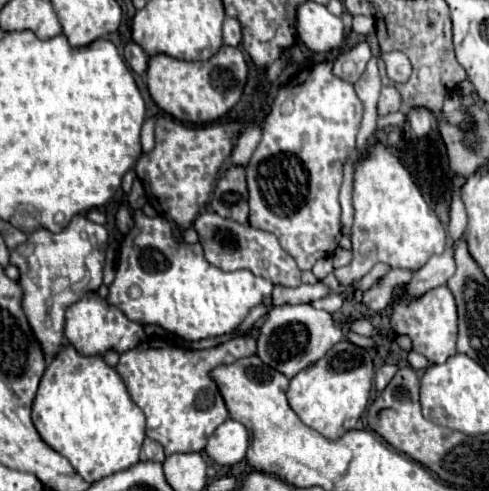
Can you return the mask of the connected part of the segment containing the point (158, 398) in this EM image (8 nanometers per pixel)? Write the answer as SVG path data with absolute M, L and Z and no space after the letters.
M252 329L248 335L240 335L206 351L164 345L148 349L136 347L128 353L122 353L116 371L122 375L128 393L146 415L146 435L158 441L166 455L202 451L216 427L230 417L210 373L218 365L228 365L242 357L256 355L258 335L260 329Z

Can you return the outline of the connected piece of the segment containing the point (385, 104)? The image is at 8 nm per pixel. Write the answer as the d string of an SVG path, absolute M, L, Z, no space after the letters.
M382 87L380 99L378 99L378 115L388 115L392 111L400 111L402 97L396 87Z

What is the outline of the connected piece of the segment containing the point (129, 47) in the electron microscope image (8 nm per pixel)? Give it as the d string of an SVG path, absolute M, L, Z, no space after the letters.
M128 41L128 43L124 45L124 59L126 59L128 65L132 67L132 71L138 73L138 75L142 75L142 73L146 71L146 67L148 67L148 57L146 57L146 53L144 53L142 47L140 47L138 43L134 43L134 41Z

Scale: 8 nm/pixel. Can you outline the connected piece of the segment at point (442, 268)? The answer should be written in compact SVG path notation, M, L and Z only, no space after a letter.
M450 245L444 249L444 253L432 255L428 259L428 263L414 273L412 281L408 283L408 295L418 297L418 295L422 295L434 287L446 285L446 281L454 275L454 271L456 271L454 245Z

